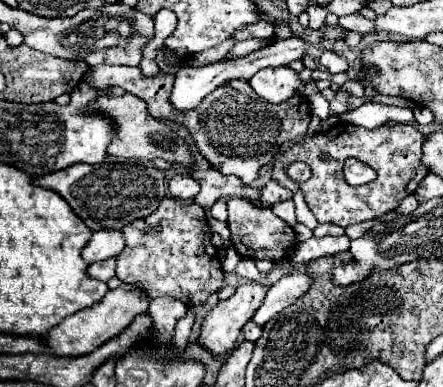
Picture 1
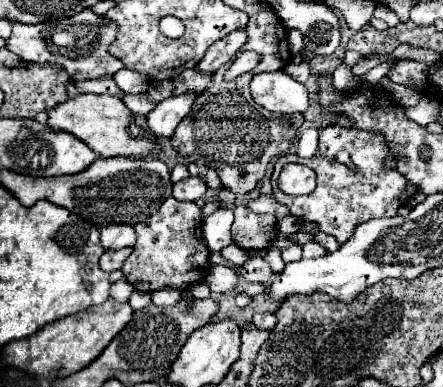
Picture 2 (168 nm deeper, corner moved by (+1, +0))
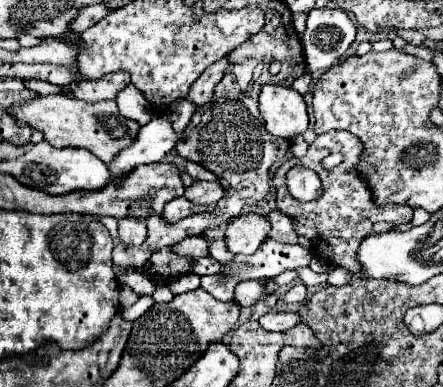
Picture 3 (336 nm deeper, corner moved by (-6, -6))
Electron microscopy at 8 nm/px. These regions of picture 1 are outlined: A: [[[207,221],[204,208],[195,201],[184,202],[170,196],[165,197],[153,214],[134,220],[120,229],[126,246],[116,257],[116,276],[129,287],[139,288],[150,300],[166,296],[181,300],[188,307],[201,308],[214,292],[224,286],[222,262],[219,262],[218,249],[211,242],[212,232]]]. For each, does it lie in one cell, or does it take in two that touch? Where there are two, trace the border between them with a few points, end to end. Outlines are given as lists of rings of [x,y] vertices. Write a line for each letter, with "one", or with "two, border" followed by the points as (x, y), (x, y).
A: one

